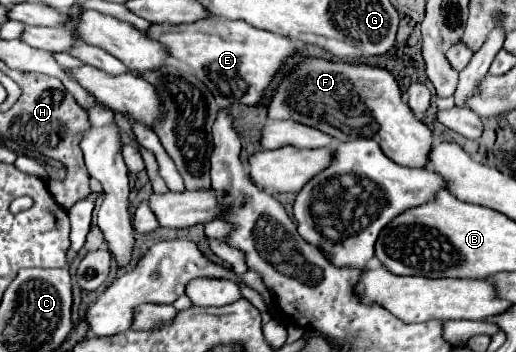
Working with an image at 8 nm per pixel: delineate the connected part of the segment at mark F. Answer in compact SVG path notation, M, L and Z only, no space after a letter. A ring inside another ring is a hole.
M305 58L295 68L293 74L285 76L285 80L279 84L269 104L269 120L289 120L289 118L295 122L303 122L307 126L315 126L337 140L349 140L351 136L373 138L387 158L409 168L425 168L429 152L433 148L433 132L429 130L427 124L417 120L411 108L401 100L401 90L395 78L383 68L373 68L365 64L345 64L345 62Z

